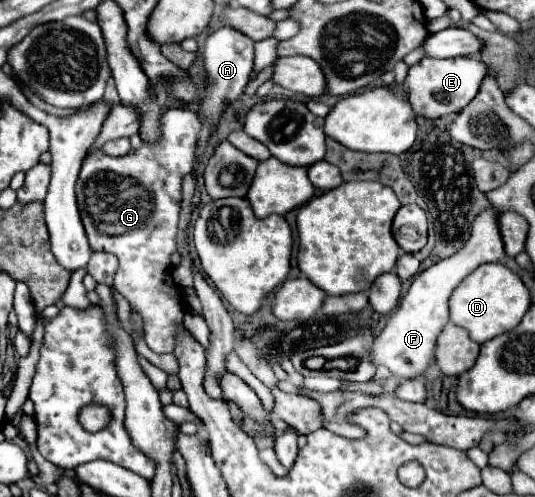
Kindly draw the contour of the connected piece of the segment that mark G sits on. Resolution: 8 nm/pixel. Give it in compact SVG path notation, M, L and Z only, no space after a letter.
M168 108L162 118L160 118L160 140L154 144L154 142L142 142L142 146L138 150L130 150L126 156L108 156L96 148L90 148L88 150L88 156L82 164L82 170L80 170L80 176L78 176L78 182L76 182L76 198L78 198L78 210L80 210L80 216L82 216L82 224L84 224L84 230L86 230L86 236L88 236L88 244L90 244L90 250L92 252L110 252L118 258L118 270L116 270L116 278L114 278L114 288L128 300L128 304L140 314L140 318L144 320L144 330L146 330L146 344L162 354L162 352L174 352L176 348L176 334L178 334L178 328L182 326L184 328L184 310L186 310L186 302L184 302L184 296L182 296L182 288L174 282L172 278L172 270L170 270L170 256L176 252L176 232L178 232L178 214L180 214L180 200L182 200L182 178L186 174L192 172L192 166L194 166L194 146L196 146L196 136L198 136L198 130L200 130L200 122L198 122L198 116L196 112L192 110L186 110L186 108Z

